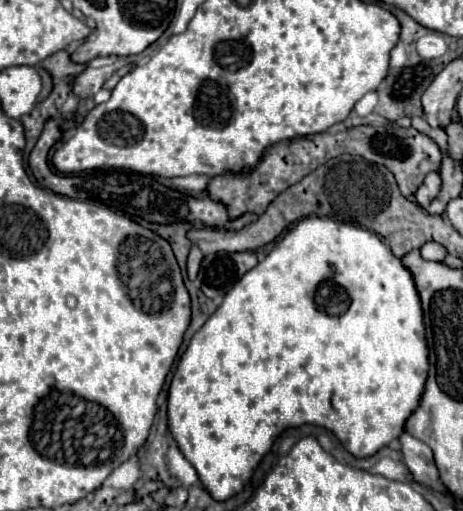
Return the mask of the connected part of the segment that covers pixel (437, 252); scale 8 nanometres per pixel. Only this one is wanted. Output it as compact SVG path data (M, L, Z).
M428 242L426 246L420 248L420 254L424 260L432 260L432 262L442 262L446 256L446 250L442 250L442 246L438 246L436 242Z

